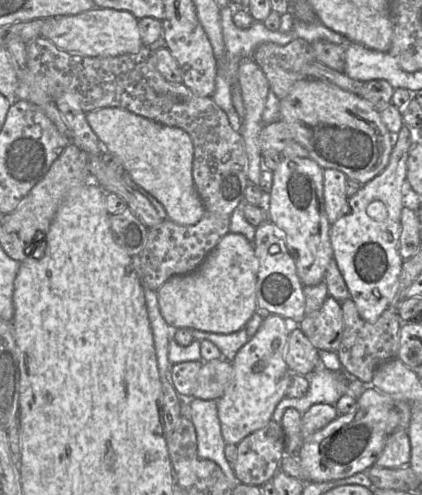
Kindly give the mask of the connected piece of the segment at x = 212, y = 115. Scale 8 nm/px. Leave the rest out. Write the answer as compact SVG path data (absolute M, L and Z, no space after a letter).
M39 36L26 44L27 67L19 80L16 99L26 100L37 106L56 102L63 94L70 94L85 112L103 107L119 107L145 117L156 123L183 129L191 137L194 147L192 176L196 190L207 211L231 216L248 185L248 159L240 132L234 131L226 113L211 97L201 97L183 83L167 81L157 70L155 51L147 46L134 54L115 57L87 57L73 55L58 48L50 40Z

